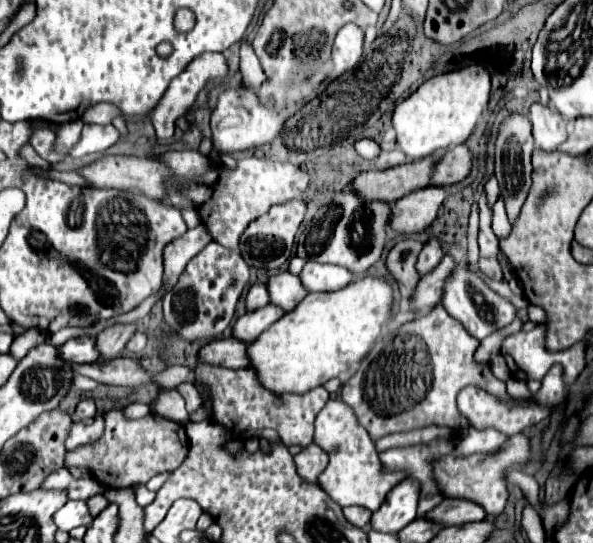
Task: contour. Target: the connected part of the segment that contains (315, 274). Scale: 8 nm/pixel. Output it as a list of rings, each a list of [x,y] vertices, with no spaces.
[[[309,260],[299,276],[311,292],[331,292],[353,282],[353,274],[347,268],[335,264],[321,264],[315,260]]]

